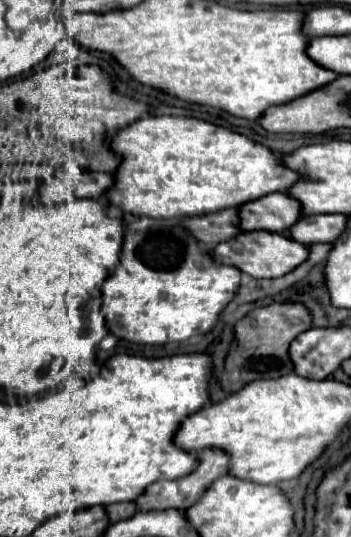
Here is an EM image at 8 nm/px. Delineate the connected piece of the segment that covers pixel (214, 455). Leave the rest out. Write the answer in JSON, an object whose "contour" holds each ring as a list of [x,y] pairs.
{"contour":[[[208,447],[204,451],[200,451],[200,465],[186,477],[180,477],[176,481],[156,481],[154,485],[150,485],[140,497],[138,497],[138,507],[140,511],[150,511],[150,509],[156,509],[156,511],[162,511],[162,509],[168,509],[168,507],[176,507],[176,509],[188,509],[192,507],[200,495],[222,475],[228,473],[228,467],[230,467],[230,457],[228,453],[224,453],[222,449],[218,447]]]}

